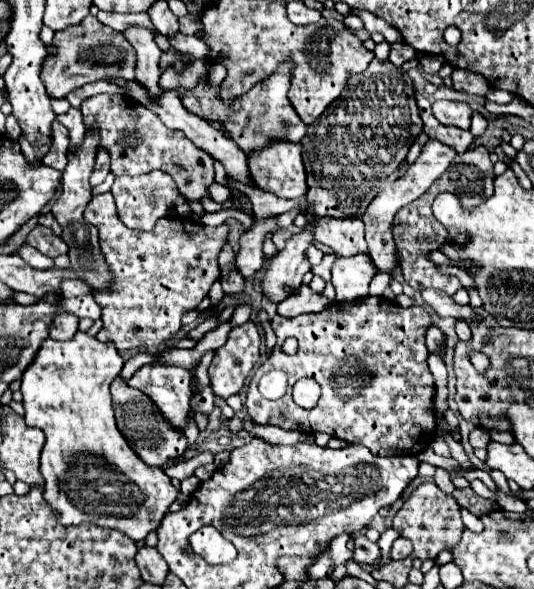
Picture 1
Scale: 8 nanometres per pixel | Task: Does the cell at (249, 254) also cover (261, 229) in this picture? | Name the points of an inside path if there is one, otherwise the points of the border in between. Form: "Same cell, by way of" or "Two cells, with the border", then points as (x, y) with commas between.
Same cell, by way of (252, 242)

